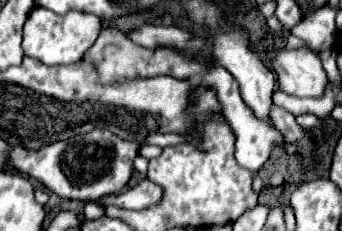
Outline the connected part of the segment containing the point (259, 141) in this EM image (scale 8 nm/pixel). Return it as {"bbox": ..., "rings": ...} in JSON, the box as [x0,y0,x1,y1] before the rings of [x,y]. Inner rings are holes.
{"bbox":[201,65,283,171],"rings":[[[213,65],[205,75],[201,75],[201,83],[213,87],[213,89],[217,91],[217,97],[221,99],[221,105],[223,105],[223,111],[225,111],[225,119],[229,119],[229,123],[231,123],[231,127],[233,127],[233,131],[235,131],[235,137],[237,137],[237,153],[235,153],[237,163],[239,163],[241,167],[245,167],[245,169],[259,171],[261,165],[269,159],[271,149],[273,149],[277,143],[283,141],[283,139],[281,139],[281,133],[279,133],[275,127],[267,125],[265,121],[257,119],[257,117],[245,107],[245,103],[243,103],[243,99],[241,99],[241,95],[239,95],[239,83],[237,83],[237,81],[233,79],[233,75],[231,75],[229,71],[225,71],[223,67]]]}

